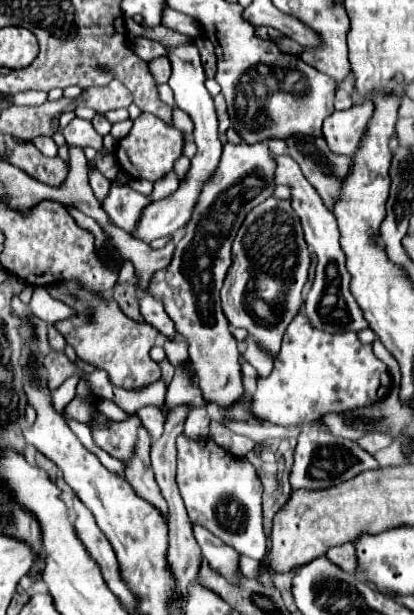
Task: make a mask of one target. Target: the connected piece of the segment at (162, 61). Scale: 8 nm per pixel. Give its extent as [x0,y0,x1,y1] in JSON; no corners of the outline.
[149,58,171,84]

